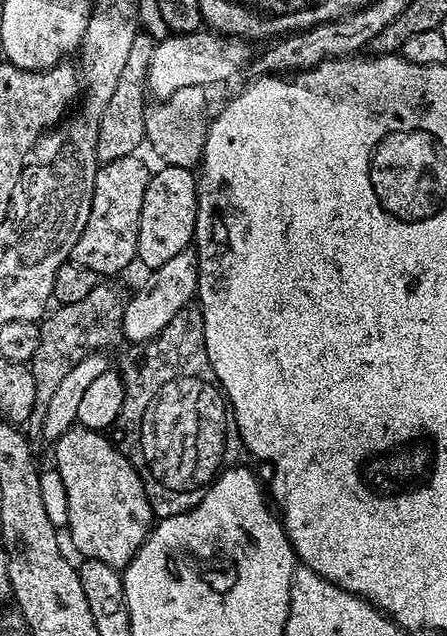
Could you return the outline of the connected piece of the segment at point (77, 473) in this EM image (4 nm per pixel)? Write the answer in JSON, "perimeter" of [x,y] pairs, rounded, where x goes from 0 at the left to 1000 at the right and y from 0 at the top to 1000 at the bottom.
{"perimeter":[[[166,667],[121,695],[123,731],[150,786],[150,832],[174,874],[244,885],[244,892],[273,898],[338,836],[342,808],[338,786],[320,770],[320,752],[284,717],[230,687],[237,686],[219,675]]]}

